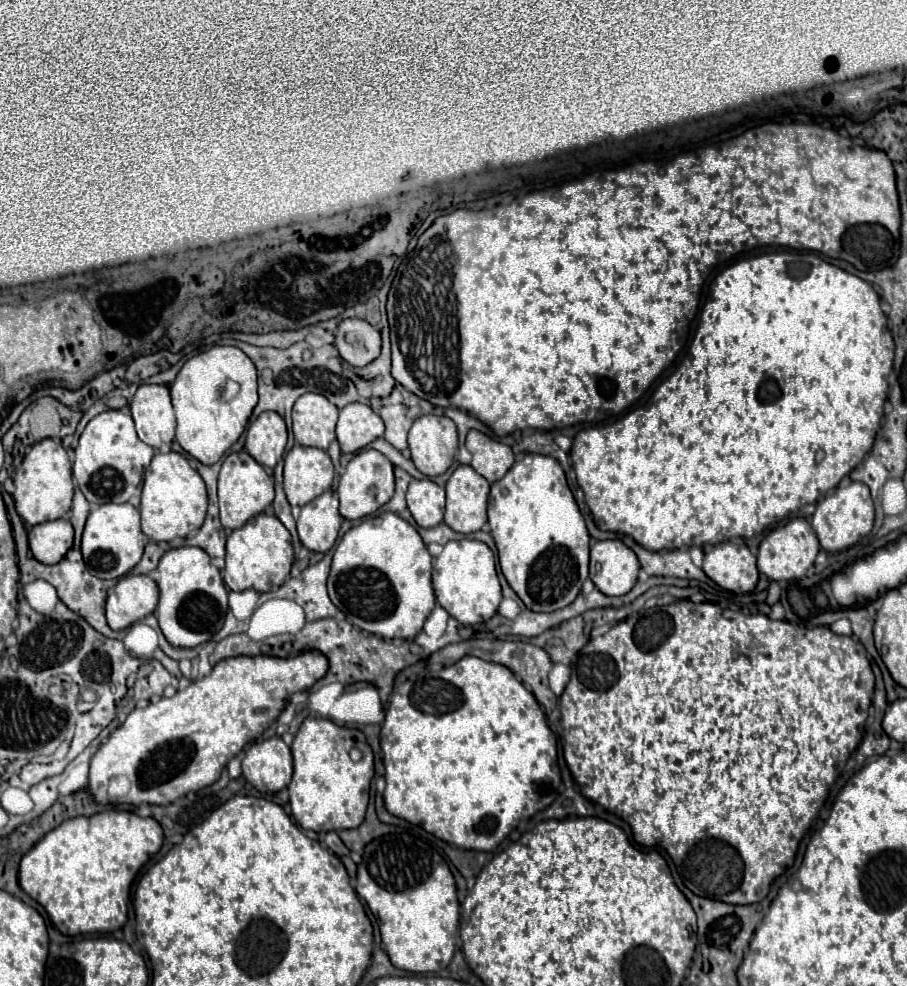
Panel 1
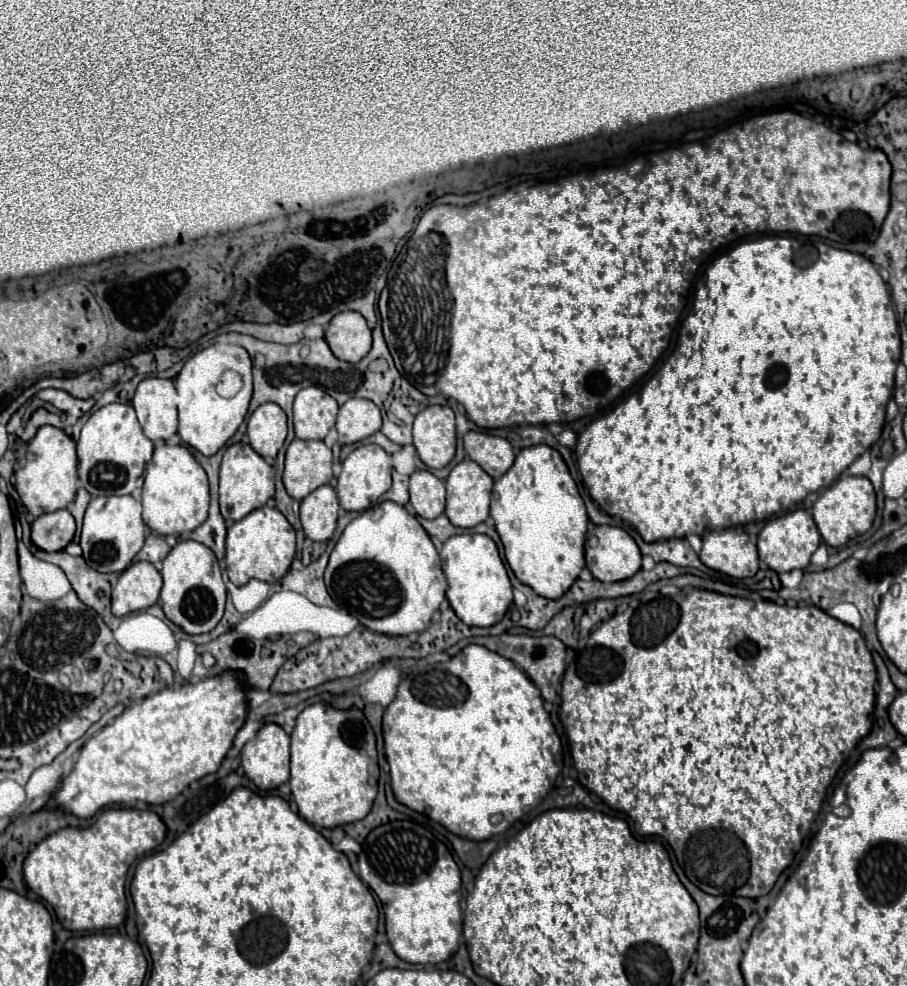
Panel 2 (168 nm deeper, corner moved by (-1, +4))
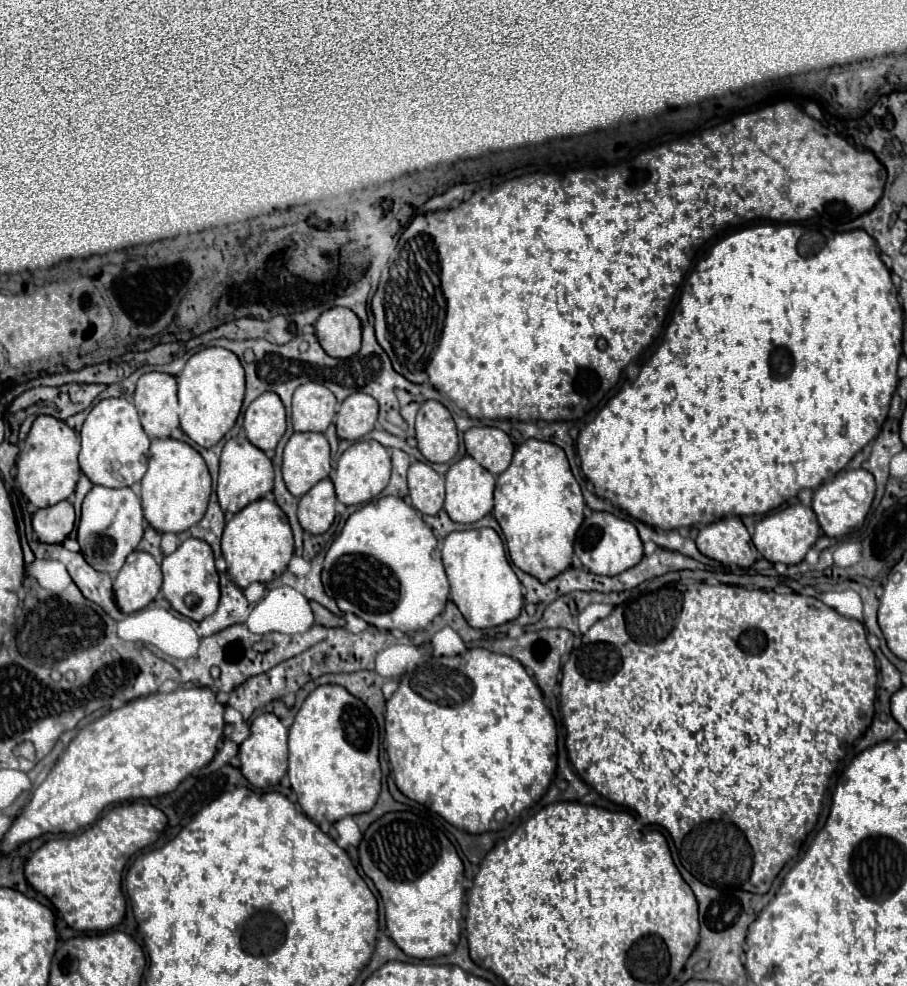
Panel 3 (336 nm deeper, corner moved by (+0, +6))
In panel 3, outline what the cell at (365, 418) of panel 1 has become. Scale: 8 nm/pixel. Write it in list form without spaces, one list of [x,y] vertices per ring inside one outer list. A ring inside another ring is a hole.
[[[351,394],[343,400],[335,418],[337,436],[345,440],[359,440],[373,430],[377,420],[379,404],[369,394]]]

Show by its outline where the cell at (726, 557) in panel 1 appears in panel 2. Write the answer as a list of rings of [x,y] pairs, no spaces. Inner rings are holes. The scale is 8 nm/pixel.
[[[728,528],[728,530],[712,530],[708,532],[704,538],[702,538],[704,546],[702,546],[702,552],[700,552],[700,560],[704,566],[712,568],[712,570],[718,570],[730,578],[750,578],[758,572],[758,550],[756,546],[748,540],[746,532],[738,532],[734,528]]]

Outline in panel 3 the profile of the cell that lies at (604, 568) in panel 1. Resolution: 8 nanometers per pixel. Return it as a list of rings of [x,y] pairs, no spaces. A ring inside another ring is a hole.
[[[589,512],[577,530],[575,536],[575,554],[581,564],[599,576],[621,574],[621,570],[629,570],[643,558],[643,542],[633,522],[613,516],[611,512]]]

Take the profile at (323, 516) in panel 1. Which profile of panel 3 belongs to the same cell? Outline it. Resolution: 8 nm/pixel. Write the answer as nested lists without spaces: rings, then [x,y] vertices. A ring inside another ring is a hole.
[[[329,478],[317,482],[299,498],[299,522],[311,534],[323,534],[335,520],[335,490]]]

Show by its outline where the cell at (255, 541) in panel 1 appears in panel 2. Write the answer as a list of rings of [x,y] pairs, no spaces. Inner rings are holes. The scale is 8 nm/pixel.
[[[262,506],[228,528],[225,553],[225,561],[228,564],[226,572],[228,572],[230,582],[236,586],[242,586],[252,578],[264,580],[268,584],[278,582],[290,570],[294,554],[296,554],[294,528],[274,506]]]

